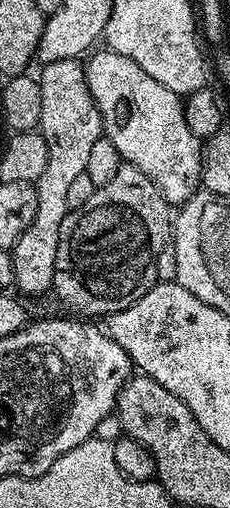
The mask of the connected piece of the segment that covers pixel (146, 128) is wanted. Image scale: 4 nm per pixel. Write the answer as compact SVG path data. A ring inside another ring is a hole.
M99 50L86 60L85 66L87 88L101 113L103 135L117 145L124 164L141 169L168 203L186 203L201 187L203 143L185 121L184 100L165 89L161 81L153 81L137 61L121 57L121 53Z

